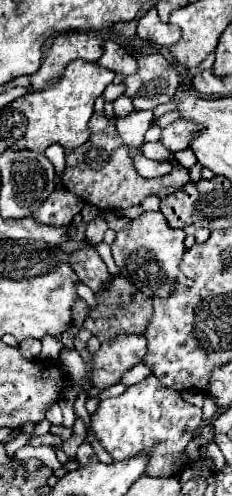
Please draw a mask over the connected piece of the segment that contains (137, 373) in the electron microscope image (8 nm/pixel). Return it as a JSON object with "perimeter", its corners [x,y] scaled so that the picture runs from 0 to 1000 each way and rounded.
{"perimeter":[[[616,732],[552,746],[526,760],[522,770],[543,778],[565,778],[608,770],[616,764],[634,762],[655,754],[655,744]]]}

